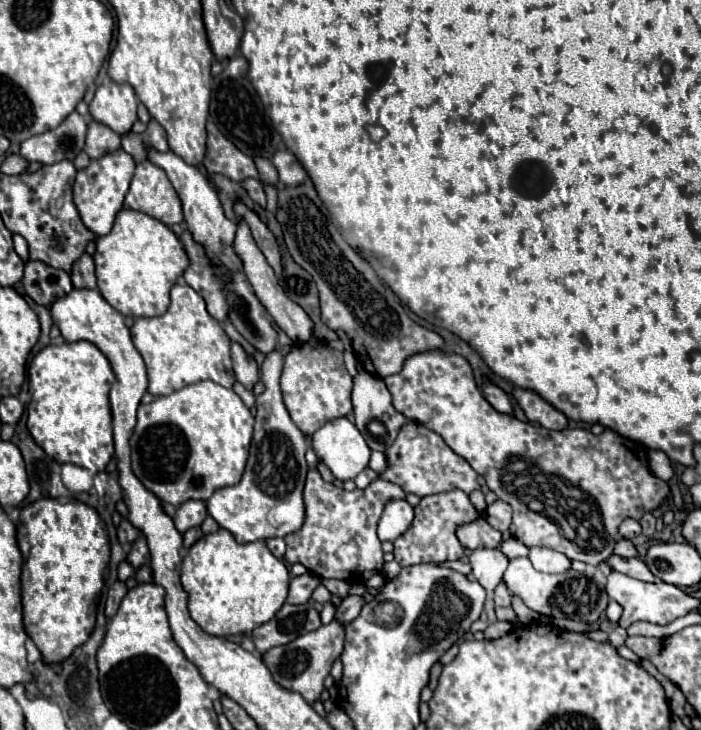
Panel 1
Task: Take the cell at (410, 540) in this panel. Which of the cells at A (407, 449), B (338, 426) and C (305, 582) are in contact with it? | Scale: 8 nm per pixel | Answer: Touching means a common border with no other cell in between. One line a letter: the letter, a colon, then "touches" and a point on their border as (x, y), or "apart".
A: touches (446, 491)
B: apart
C: apart

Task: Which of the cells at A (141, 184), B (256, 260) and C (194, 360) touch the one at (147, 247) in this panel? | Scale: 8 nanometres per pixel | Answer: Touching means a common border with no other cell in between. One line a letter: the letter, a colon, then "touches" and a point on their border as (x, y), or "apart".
A: touches (148, 215)
B: apart
C: touches (167, 307)

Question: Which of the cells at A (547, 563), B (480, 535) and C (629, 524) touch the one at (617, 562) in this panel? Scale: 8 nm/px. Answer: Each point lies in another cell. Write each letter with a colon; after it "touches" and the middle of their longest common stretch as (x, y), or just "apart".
A: apart
B: apart
C: apart

